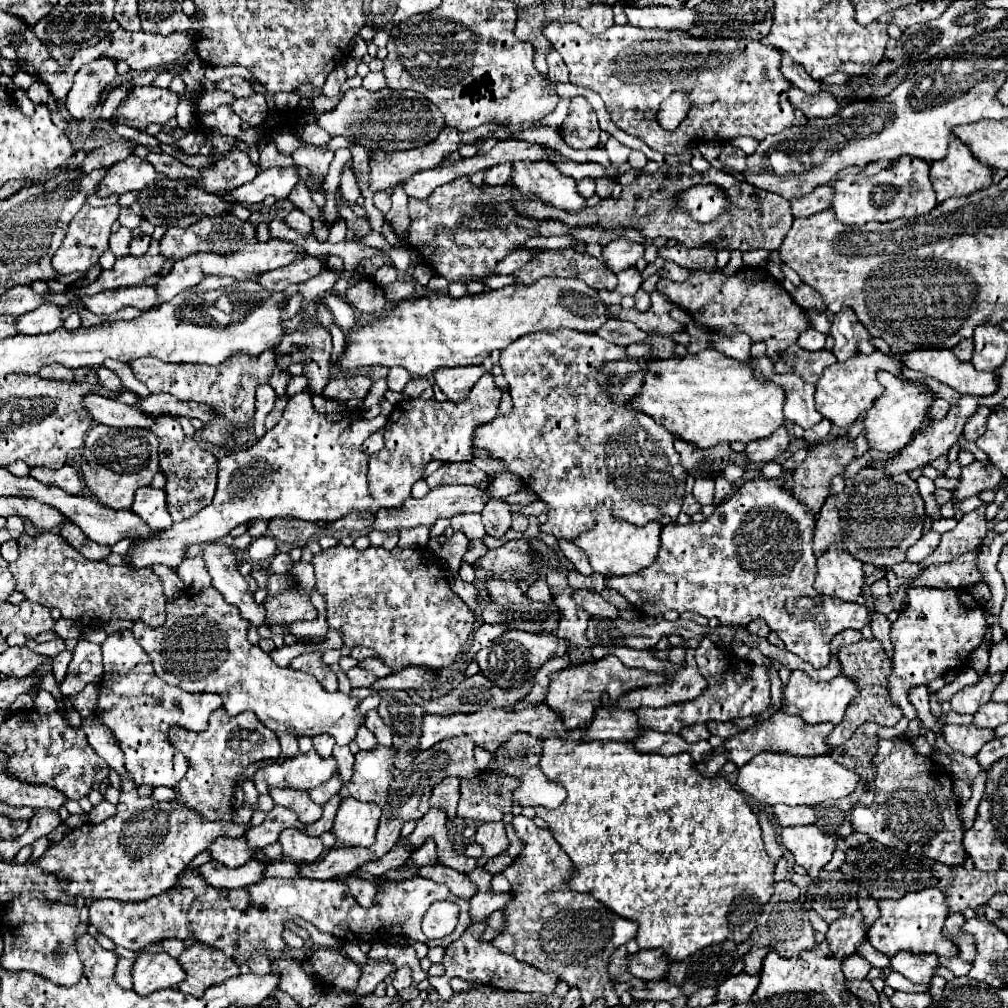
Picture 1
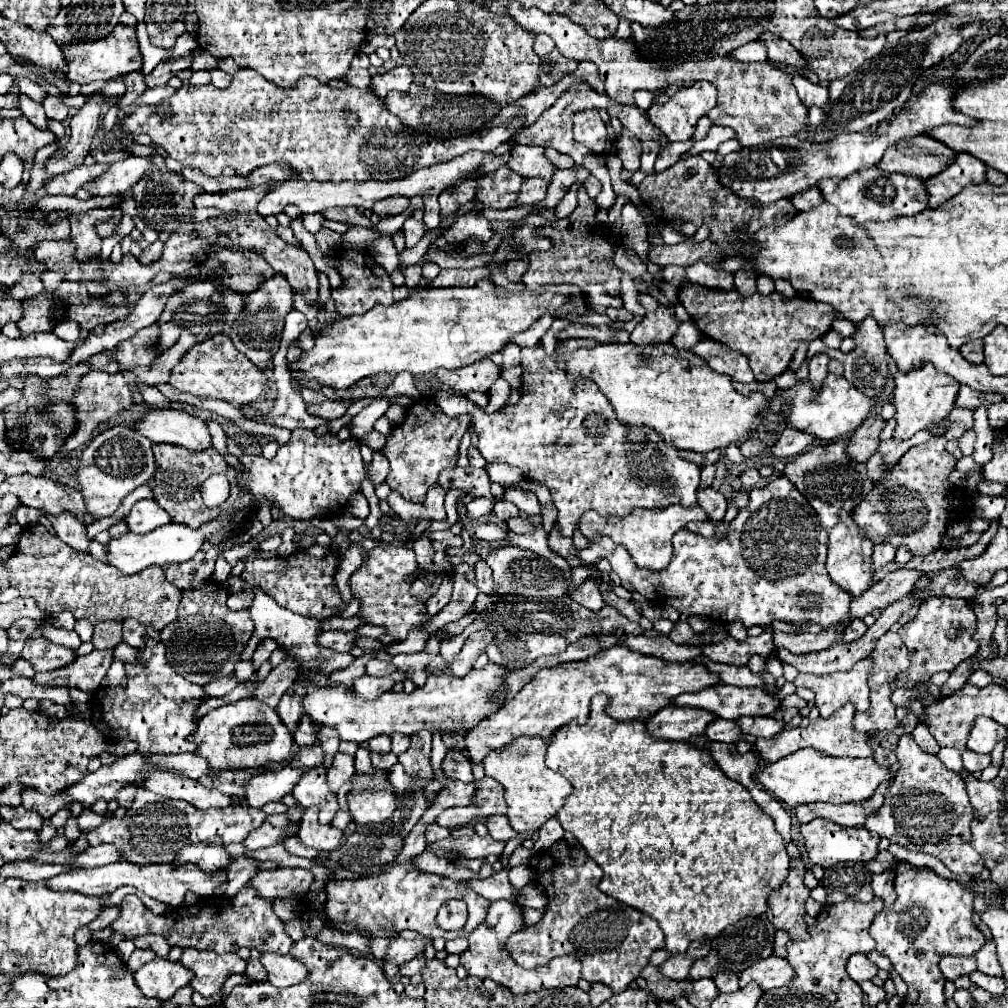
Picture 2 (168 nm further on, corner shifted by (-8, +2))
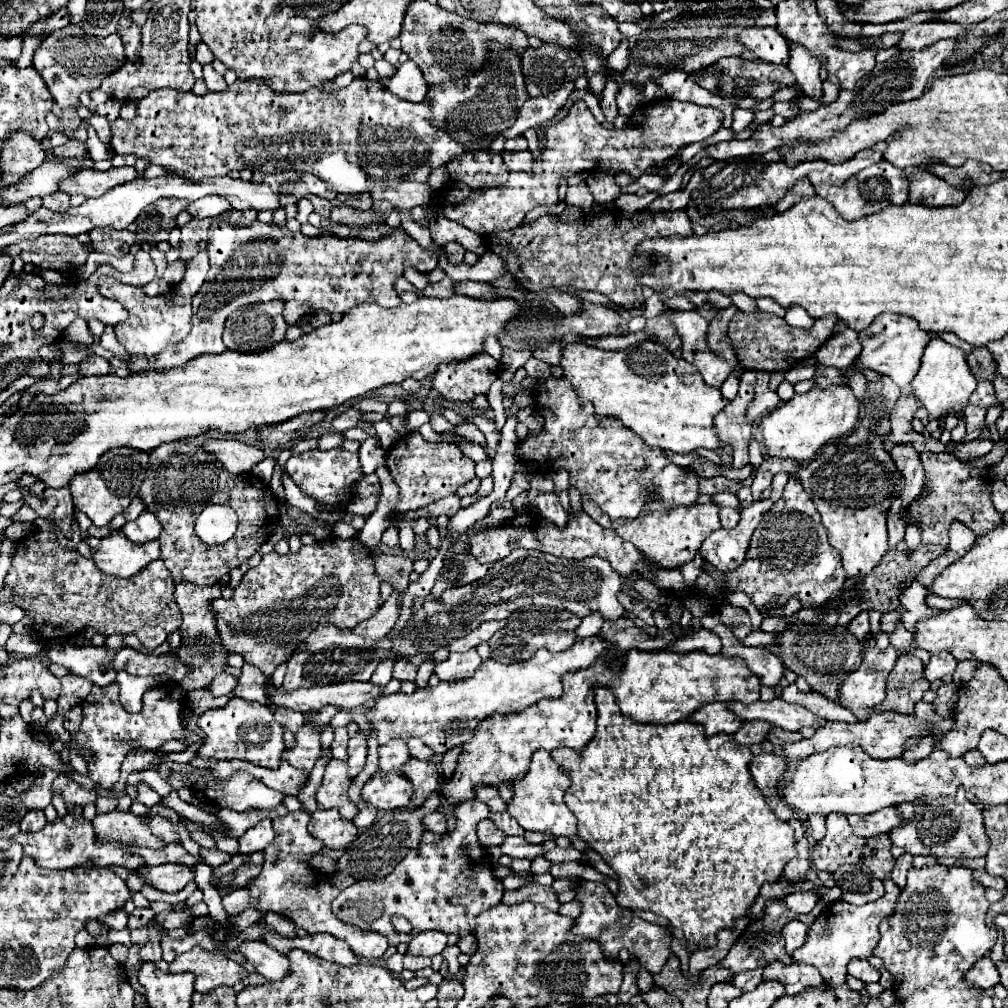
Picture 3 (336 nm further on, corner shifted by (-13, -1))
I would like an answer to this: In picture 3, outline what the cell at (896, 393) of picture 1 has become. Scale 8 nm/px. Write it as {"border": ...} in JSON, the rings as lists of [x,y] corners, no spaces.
{"border":[[[932,338],[924,350],[920,370],[914,376],[910,388],[912,388],[912,394],[920,400],[920,404],[928,410],[930,420],[934,418],[938,420],[942,416],[948,416],[966,408],[970,394],[976,390],[976,378],[966,364],[964,350],[950,346],[940,338]]]}

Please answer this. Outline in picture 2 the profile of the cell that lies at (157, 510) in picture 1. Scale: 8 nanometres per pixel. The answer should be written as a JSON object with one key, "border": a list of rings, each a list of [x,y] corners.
{"border":[[[151,499],[137,501],[125,519],[131,533],[149,533],[169,521],[171,521],[171,517],[167,513],[163,513],[163,509],[159,509],[159,505]]]}

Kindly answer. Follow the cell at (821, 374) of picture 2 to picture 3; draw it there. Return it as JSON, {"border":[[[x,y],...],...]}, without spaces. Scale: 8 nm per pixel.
{"border":[[[844,330],[840,334],[832,334],[824,346],[818,348],[816,360],[824,366],[836,368],[842,372],[844,368],[850,368],[854,358],[860,354],[860,342],[858,334],[854,330]]]}

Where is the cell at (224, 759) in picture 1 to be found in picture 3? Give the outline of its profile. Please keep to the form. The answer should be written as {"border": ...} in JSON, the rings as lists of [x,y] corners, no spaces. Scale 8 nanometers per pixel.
{"border":[[[230,698],[226,706],[204,712],[198,720],[198,726],[206,734],[204,746],[196,752],[200,758],[240,758],[276,770],[286,750],[284,728],[274,720],[272,710],[264,704],[248,702],[244,698]]]}

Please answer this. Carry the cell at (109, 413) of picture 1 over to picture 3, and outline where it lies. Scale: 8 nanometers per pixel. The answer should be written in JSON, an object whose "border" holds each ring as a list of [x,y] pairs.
{"border":[[[210,438],[204,446],[206,452],[210,452],[228,472],[240,474],[240,472],[250,472],[256,462],[264,458],[264,452],[256,446],[248,446],[238,440],[214,440]]]}

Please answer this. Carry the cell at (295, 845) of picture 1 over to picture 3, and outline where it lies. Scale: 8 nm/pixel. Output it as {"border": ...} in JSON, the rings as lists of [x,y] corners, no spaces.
{"border":[[[316,810],[310,818],[308,832],[326,848],[348,848],[358,830],[352,822],[342,820],[336,810]]]}

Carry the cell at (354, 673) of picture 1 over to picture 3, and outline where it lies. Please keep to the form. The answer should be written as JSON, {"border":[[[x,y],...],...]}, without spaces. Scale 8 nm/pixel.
{"border":[[[396,660],[392,678],[400,680],[400,682],[406,682],[406,680],[408,680],[408,682],[414,682],[414,678],[416,678],[416,670],[418,670],[418,666],[410,664],[408,660]]]}

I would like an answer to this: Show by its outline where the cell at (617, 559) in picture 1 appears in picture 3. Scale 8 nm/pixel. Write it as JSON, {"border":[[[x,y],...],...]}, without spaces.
{"border":[[[584,500],[582,506],[584,506],[584,512],[592,516],[592,520],[596,520],[604,528],[612,528],[620,538],[632,542],[638,550],[642,550],[644,556],[648,556],[658,568],[666,568],[666,570],[678,568],[690,562],[696,550],[700,548],[702,540],[720,528],[716,504],[694,504],[692,508],[676,508],[672,512],[662,512],[662,516],[644,514],[638,518],[620,518],[614,522],[608,516],[604,516],[604,512],[600,512],[600,508],[592,504],[592,500]]]}

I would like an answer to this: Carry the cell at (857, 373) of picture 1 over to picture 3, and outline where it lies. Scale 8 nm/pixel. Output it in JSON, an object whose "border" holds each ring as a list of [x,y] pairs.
{"border":[[[832,384],[826,388],[814,386],[804,394],[794,394],[792,400],[772,410],[766,418],[762,418],[760,428],[764,436],[764,446],[768,448],[770,456],[808,462],[822,446],[828,444],[828,440],[848,436],[854,430],[858,416],[860,416],[860,402],[850,386],[844,384]]]}

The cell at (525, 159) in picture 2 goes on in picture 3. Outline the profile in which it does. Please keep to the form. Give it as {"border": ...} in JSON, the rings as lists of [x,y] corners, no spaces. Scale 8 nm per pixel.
{"border":[[[522,150],[522,152],[506,152],[504,154],[504,162],[508,166],[508,170],[512,172],[530,172],[532,174],[532,156],[530,156],[530,150]]]}

